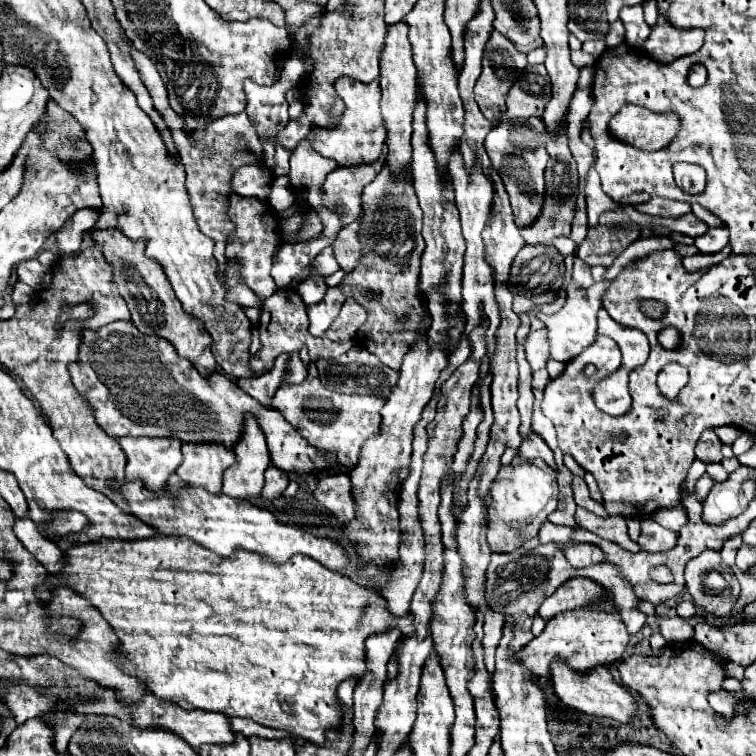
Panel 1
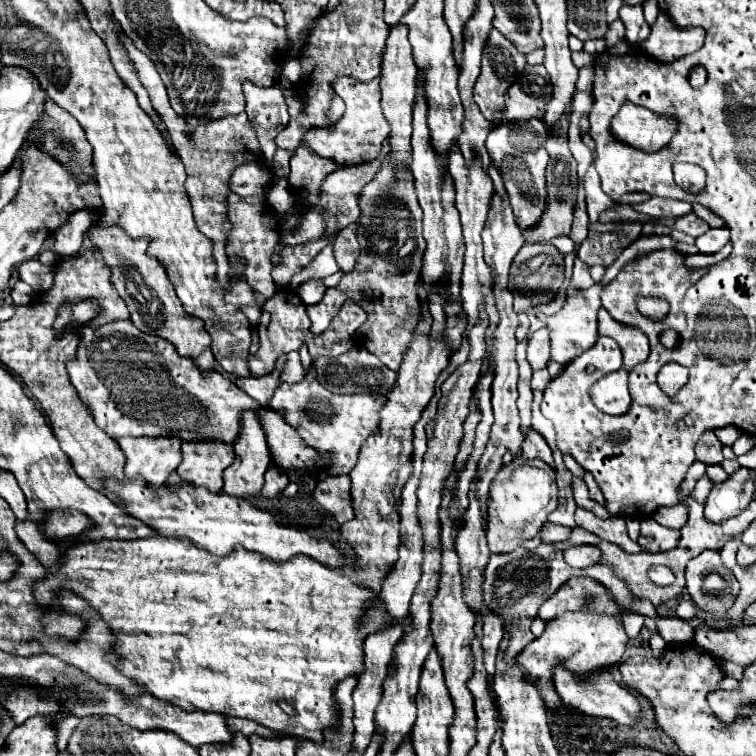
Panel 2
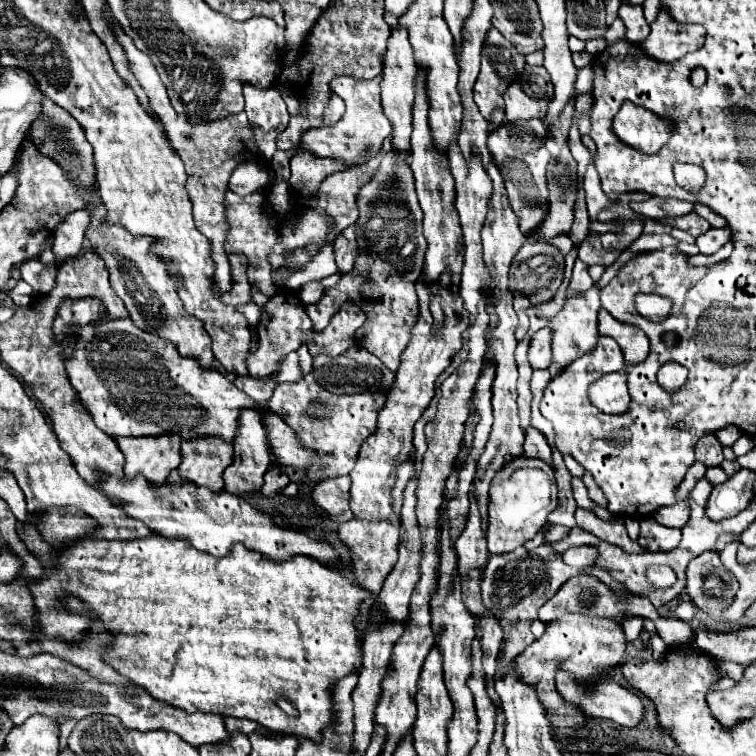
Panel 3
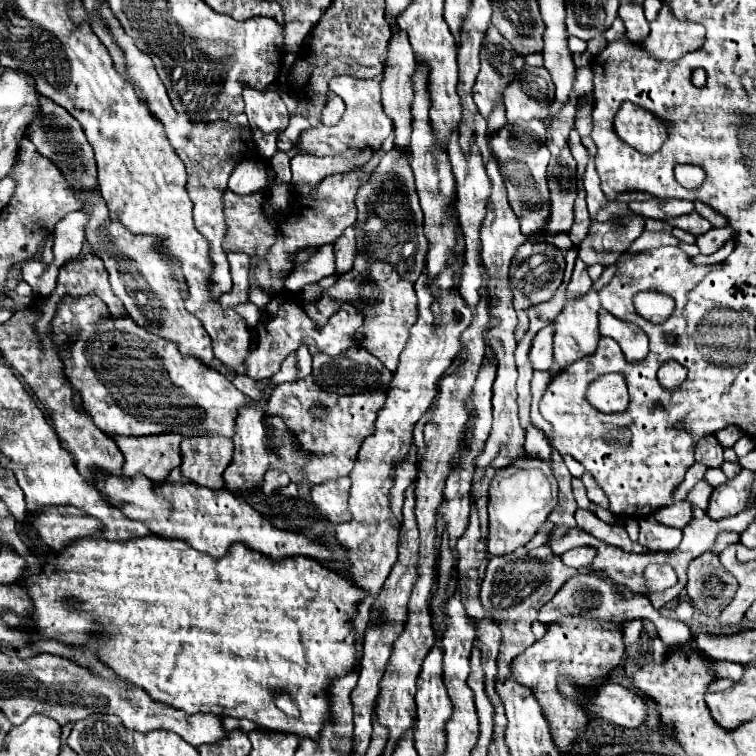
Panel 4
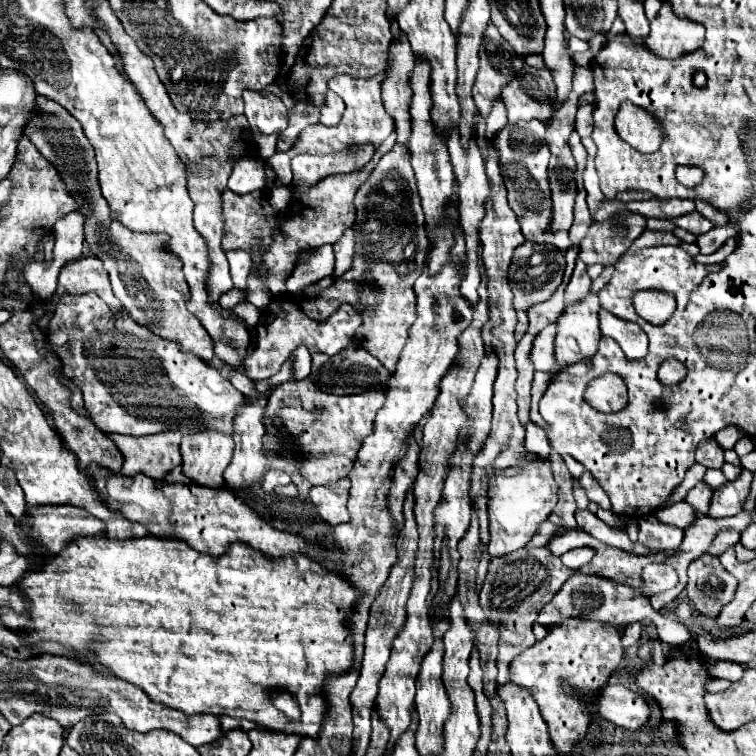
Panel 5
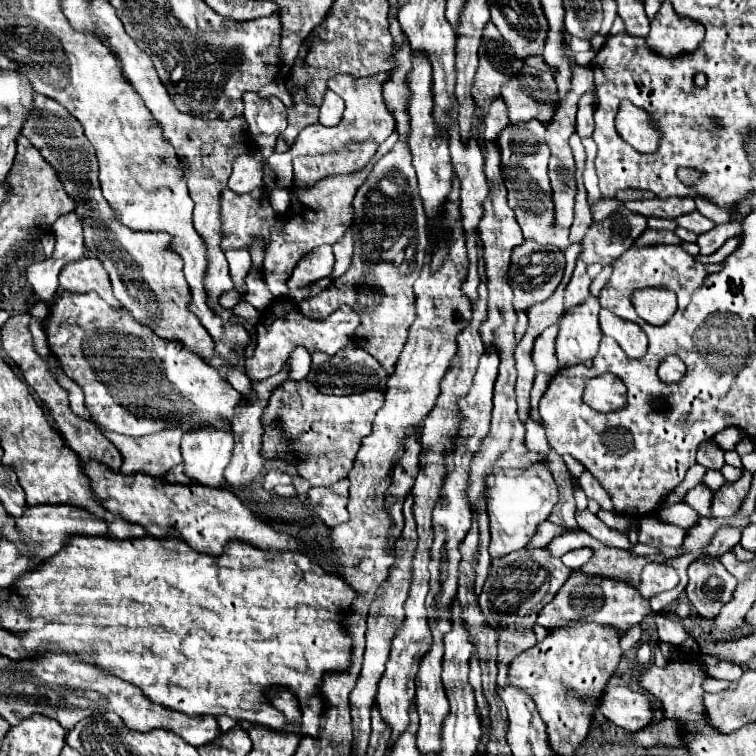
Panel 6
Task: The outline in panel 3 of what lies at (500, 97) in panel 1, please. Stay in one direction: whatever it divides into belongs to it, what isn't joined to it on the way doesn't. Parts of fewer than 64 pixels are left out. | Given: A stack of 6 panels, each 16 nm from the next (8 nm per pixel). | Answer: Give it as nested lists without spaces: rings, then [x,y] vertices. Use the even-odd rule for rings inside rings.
[[[490,28],[482,48],[480,74],[474,84],[474,102],[484,118],[492,114],[496,104],[504,104],[504,88],[516,80],[524,70],[524,64],[524,56],[520,56],[496,28]]]

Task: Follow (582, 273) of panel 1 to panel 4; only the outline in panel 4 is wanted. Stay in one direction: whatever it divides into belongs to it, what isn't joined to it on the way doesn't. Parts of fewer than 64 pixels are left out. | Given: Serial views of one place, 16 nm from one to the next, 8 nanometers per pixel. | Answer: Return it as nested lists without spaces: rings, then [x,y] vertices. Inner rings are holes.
[[[578,258],[576,266],[574,266],[572,280],[570,280],[568,288],[566,288],[566,300],[576,300],[576,298],[584,296],[584,292],[590,290],[590,288],[592,288],[592,278],[586,272],[586,264]]]

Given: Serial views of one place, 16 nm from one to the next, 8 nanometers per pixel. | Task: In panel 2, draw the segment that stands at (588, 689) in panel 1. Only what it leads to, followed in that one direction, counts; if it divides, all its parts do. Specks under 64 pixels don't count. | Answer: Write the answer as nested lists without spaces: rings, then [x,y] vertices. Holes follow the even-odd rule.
[[[562,666],[556,668],[556,692],[560,694],[560,698],[566,704],[572,704],[574,708],[578,708],[580,712],[588,714],[588,716],[600,716],[600,718],[610,718],[622,726],[634,726],[640,720],[640,702],[638,698],[624,686],[616,684],[612,680],[612,674],[608,674],[608,670],[602,670],[600,676],[592,676],[588,680],[578,680],[576,676],[572,676],[568,670],[564,670]]]

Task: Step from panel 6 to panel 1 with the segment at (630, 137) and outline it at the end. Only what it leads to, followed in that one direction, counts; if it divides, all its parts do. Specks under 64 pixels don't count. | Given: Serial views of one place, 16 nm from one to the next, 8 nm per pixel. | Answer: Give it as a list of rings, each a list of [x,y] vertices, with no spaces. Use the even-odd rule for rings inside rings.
[[[626,104],[624,110],[620,110],[610,120],[610,132],[616,136],[616,140],[632,144],[646,152],[668,146],[672,136],[678,132],[678,126],[678,116],[660,116],[634,104]]]

